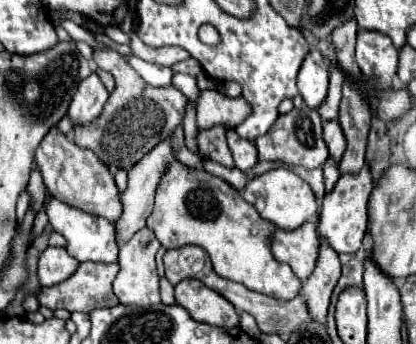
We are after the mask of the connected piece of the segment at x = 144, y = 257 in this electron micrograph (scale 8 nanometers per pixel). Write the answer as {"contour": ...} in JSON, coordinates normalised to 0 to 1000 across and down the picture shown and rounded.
{"contour":[[[356,660],[332,672],[303,706],[303,718],[288,718],[288,741],[284,741],[288,788],[284,788],[279,811],[274,811],[274,858],[284,863],[288,881],[298,881],[298,887],[337,887],[337,892],[385,881],[380,788],[375,788],[375,759],[370,759],[380,718],[385,718],[385,701],[375,695],[375,683]]]}

